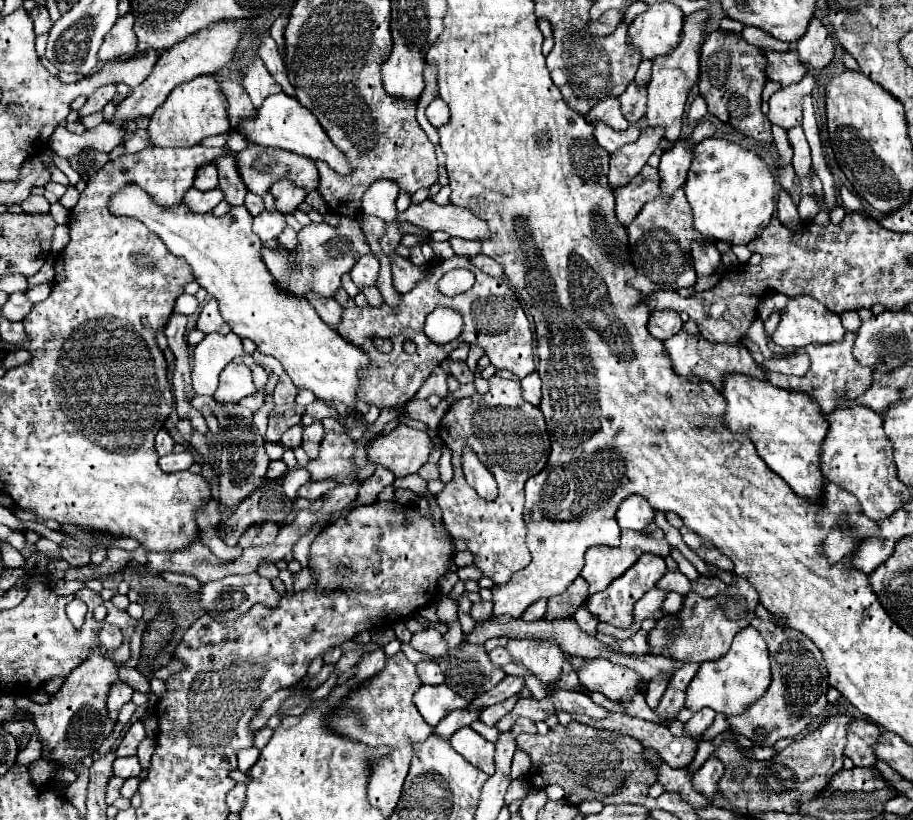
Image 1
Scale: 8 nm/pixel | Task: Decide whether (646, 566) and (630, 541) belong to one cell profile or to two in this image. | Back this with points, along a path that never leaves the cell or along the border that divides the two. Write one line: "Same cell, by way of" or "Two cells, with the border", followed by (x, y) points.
Two cells, with the border (599, 593), (610, 587), (611, 583), (615, 582), (615, 579), (618, 579), (625, 571), (628, 571), (643, 553), (652, 553), (664, 558)

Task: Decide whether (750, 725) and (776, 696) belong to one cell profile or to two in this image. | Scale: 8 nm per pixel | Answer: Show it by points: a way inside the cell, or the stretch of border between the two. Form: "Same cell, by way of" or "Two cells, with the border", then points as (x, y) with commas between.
Same cell, by way of (761, 719)

